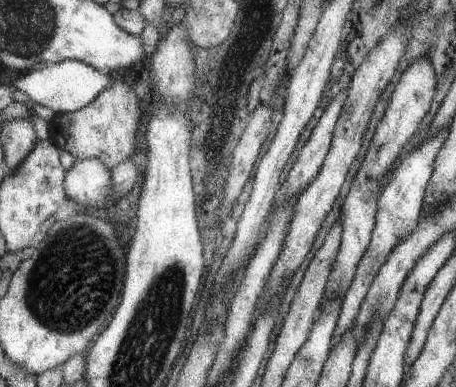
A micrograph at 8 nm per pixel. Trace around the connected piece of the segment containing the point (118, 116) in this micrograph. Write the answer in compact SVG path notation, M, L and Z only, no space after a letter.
M116 81L105 87L83 108L75 112L56 113L49 128L50 138L75 159L97 158L111 169L133 154L139 118L141 118L141 104L135 88L127 82Z

